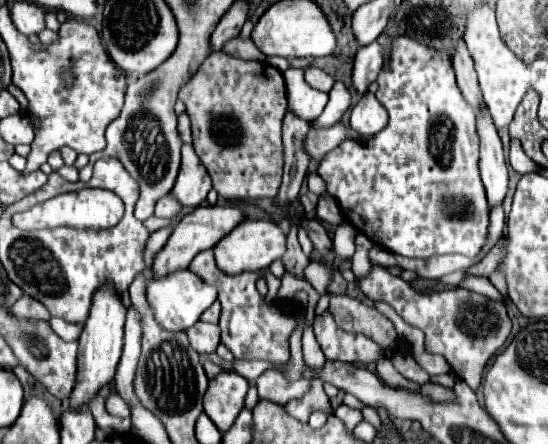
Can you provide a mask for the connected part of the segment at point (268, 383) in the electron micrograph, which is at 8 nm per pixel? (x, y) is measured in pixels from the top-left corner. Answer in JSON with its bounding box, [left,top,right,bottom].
[257,370,310,404]

